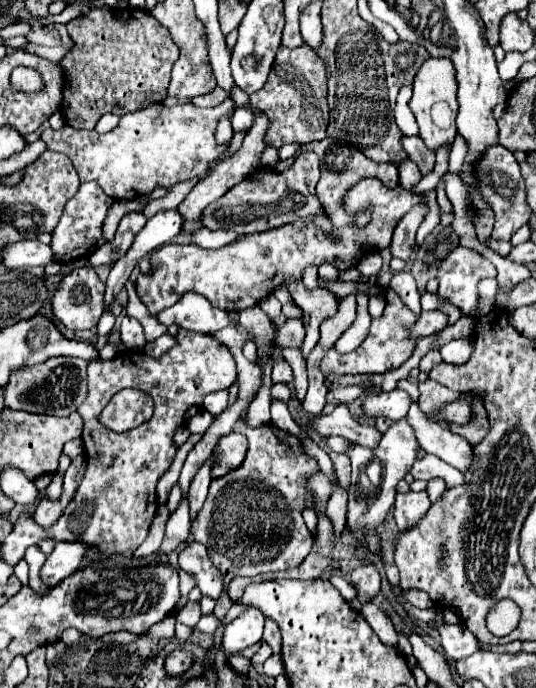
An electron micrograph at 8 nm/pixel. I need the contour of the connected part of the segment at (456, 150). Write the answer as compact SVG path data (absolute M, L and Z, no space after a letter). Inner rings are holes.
M457 135L453 142L453 147L450 153L449 166L447 172L457 174L462 167L467 152L467 143L460 135Z

